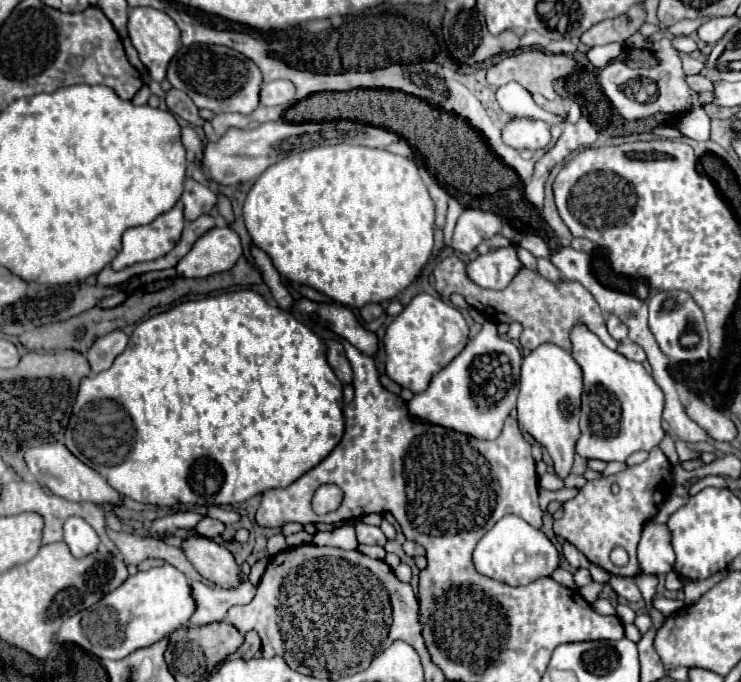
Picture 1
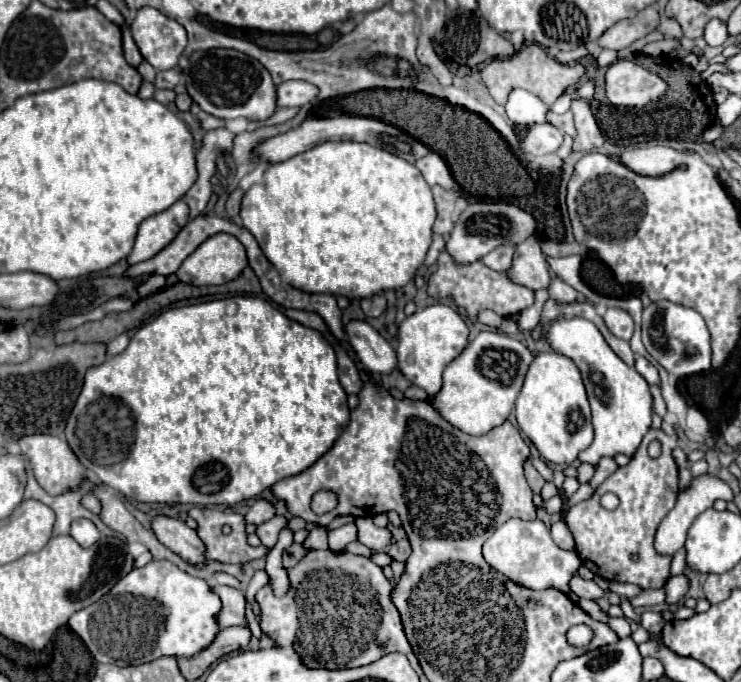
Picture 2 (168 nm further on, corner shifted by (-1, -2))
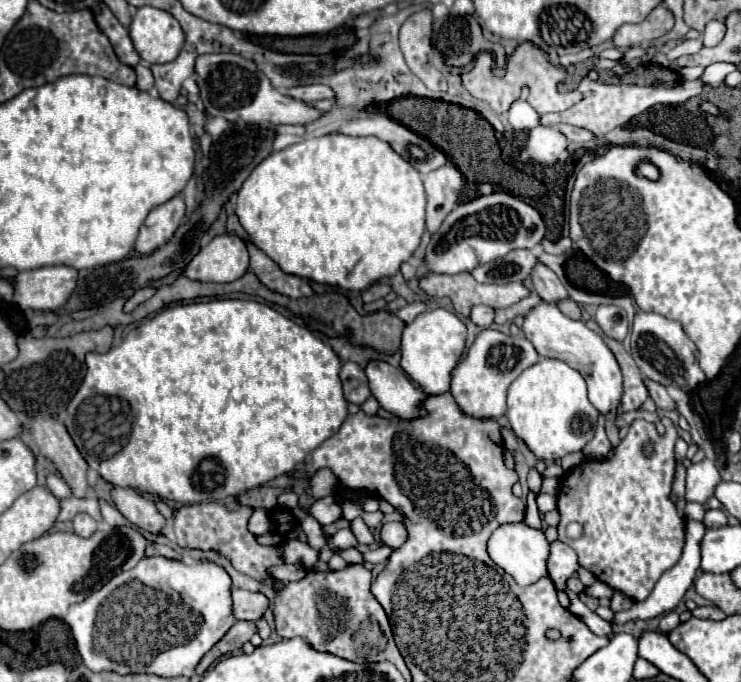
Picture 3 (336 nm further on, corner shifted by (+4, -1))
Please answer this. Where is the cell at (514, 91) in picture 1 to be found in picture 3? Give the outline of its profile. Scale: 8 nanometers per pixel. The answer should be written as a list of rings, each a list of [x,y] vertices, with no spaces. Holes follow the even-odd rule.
[[[525,97],[517,99],[509,109],[509,123],[517,131],[529,131],[539,125],[541,115],[527,103]]]

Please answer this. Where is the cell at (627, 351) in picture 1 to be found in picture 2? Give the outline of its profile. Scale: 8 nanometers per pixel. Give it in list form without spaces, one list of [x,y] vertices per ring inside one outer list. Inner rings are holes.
[[[642,356],[636,358],[636,370],[642,374],[642,378],[648,382],[648,386],[654,386],[654,384],[660,386],[660,374],[646,358],[642,358]]]

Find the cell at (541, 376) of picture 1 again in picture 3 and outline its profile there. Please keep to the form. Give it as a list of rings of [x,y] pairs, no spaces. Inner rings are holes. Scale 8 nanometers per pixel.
[[[541,357],[535,365],[525,369],[513,381],[513,385],[509,387],[509,393],[507,393],[507,419],[509,419],[515,435],[525,441],[525,445],[533,451],[533,455],[537,459],[555,461],[555,459],[561,459],[569,453],[581,451],[587,445],[587,441],[593,439],[599,415],[597,415],[597,409],[587,399],[585,379],[581,377],[579,371],[575,371],[573,367],[569,367],[567,363],[563,363],[559,359]]]

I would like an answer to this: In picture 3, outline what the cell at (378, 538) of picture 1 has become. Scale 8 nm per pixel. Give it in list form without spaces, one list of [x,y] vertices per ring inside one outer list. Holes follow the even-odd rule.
[[[385,523],[385,525],[381,527],[381,531],[379,531],[379,539],[381,539],[385,545],[393,547],[393,549],[401,547],[401,545],[405,543],[405,539],[407,539],[405,525],[403,525],[403,523]]]

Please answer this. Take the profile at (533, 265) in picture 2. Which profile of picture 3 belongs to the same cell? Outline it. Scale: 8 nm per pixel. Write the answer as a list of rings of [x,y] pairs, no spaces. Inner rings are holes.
[[[541,261],[535,263],[535,267],[529,275],[529,281],[535,287],[535,293],[539,293],[541,299],[547,303],[555,303],[555,301],[567,297],[567,291],[565,291],[565,287],[561,287],[561,281],[557,279],[557,275]]]

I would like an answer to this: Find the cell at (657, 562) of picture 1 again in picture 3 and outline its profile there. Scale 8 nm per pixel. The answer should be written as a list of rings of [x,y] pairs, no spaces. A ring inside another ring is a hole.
[[[703,459],[701,463],[693,463],[687,469],[685,501],[705,503],[709,497],[713,497],[719,481],[721,481],[721,475],[715,469],[715,463],[711,459]]]

